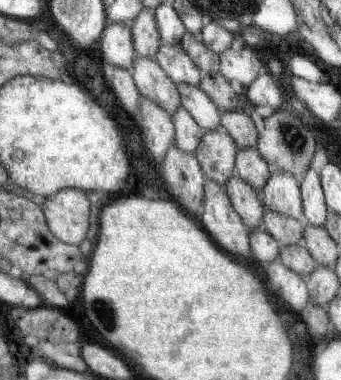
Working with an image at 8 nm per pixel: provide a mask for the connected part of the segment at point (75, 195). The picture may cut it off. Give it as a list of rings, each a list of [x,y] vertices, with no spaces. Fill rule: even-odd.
[[[62,189],[47,196],[41,207],[54,236],[71,245],[85,240],[90,226],[90,202],[82,190]]]

